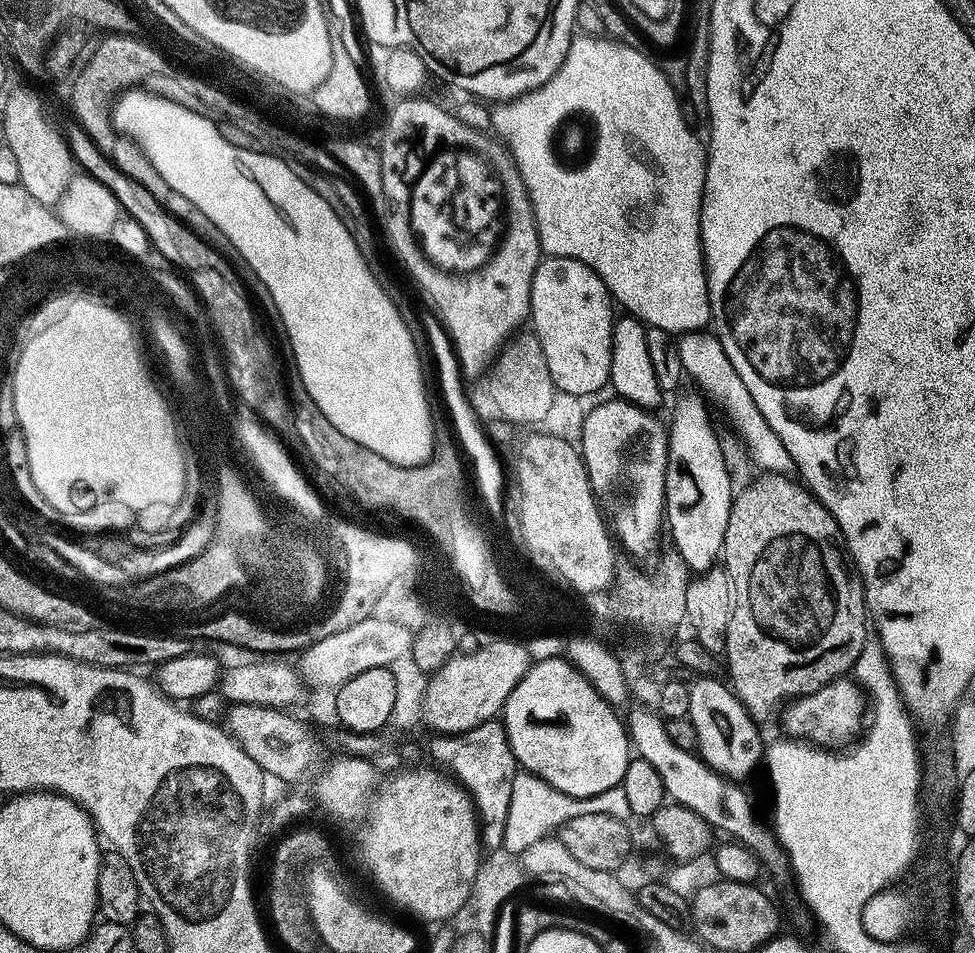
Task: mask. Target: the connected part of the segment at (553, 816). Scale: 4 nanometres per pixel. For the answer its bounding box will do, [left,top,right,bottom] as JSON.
[503,770,632,854]

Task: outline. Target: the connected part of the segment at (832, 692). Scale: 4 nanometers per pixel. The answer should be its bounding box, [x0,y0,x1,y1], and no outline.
[783,678,866,750]

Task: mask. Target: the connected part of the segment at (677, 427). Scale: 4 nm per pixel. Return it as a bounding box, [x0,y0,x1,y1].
[666,391,734,574]

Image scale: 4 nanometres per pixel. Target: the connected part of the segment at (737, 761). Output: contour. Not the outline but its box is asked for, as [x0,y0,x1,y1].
[687,676,764,782]

